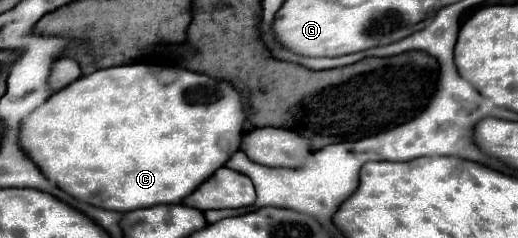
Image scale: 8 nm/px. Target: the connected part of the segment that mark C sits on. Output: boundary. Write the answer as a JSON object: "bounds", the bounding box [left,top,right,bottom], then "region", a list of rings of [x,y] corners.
{"bounds":[19,65,245,211],"region":[[[119,65],[79,77],[69,87],[53,93],[41,107],[25,117],[19,147],[61,191],[89,205],[109,211],[135,211],[137,207],[181,203],[201,181],[213,175],[239,151],[245,103],[231,83],[179,67]]]}

